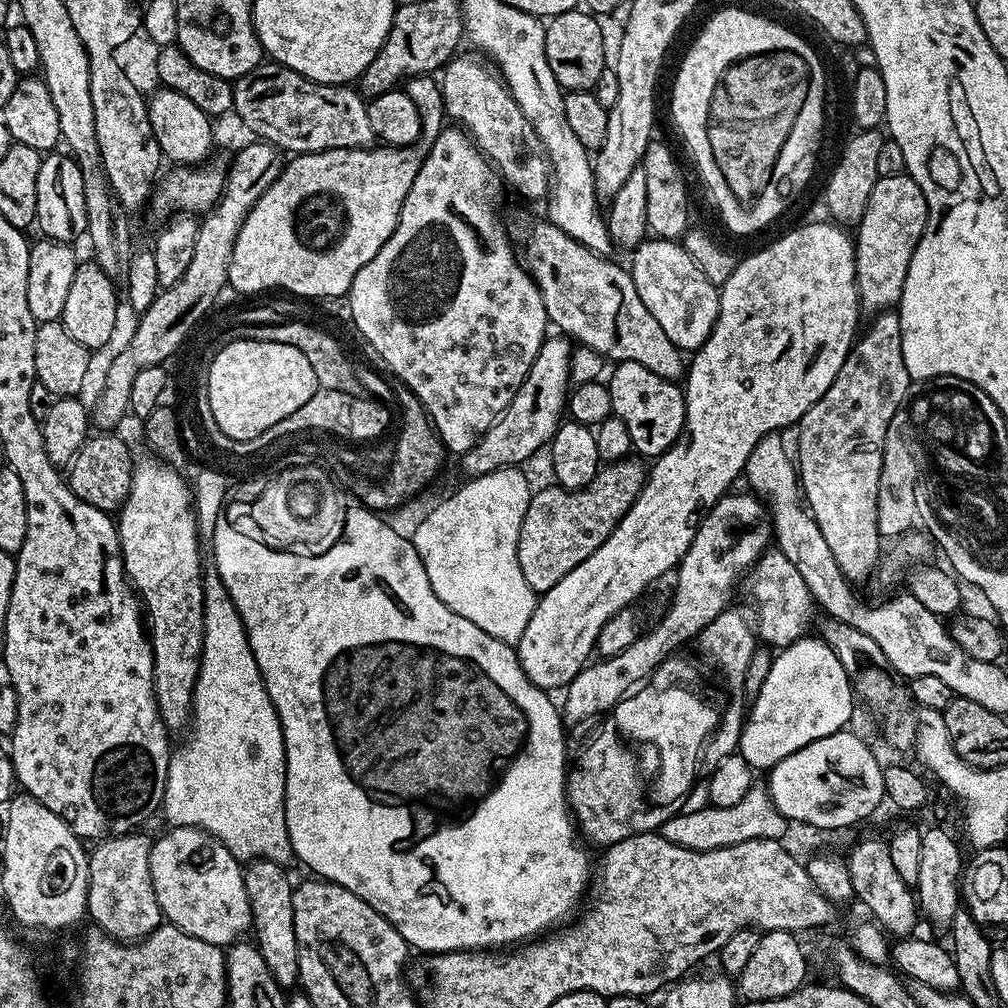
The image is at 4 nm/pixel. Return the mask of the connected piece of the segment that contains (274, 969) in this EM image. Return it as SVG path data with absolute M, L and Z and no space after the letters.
M269 860L251 861L243 869L246 898L250 898L252 911L251 931L256 932L254 937L256 948L262 954L270 974L281 989L292 990L297 987L300 978L298 938L294 938L294 902L292 901L294 884L293 881L288 881L288 876L284 872L287 871L281 865Z

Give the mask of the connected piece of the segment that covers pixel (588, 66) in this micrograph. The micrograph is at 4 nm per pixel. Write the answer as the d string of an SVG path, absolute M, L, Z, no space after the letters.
M573 10L551 17L544 29L546 62L565 92L591 92L606 67L601 21L587 10Z

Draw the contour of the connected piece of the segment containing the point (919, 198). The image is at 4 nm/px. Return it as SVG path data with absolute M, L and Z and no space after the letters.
M907 174L882 176L874 186L866 203L865 213L854 232L856 245L856 289L860 295L860 306L865 313L875 314L895 309L900 303L902 286L906 282L906 270L910 270L910 258L918 246L928 221L928 203L912 177Z

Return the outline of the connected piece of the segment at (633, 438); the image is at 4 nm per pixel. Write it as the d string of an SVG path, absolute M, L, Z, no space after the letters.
M621 360L613 368L616 369L612 377L606 380L610 390L612 416L624 423L628 440L641 452L637 452L641 457L661 456L684 428L686 406L681 385L666 378L658 378L658 374L646 370L646 366L638 366L638 362Z

